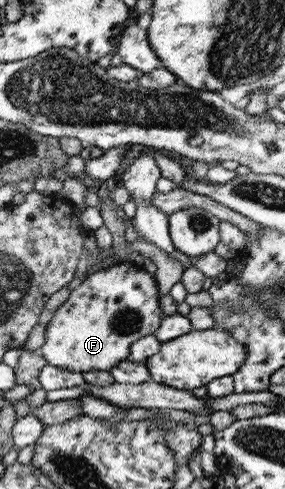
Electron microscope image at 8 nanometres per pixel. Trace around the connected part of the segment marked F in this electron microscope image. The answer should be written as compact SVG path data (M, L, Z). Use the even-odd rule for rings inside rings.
M124 262L108 267L100 266L71 292L69 299L54 311L45 332L45 343L39 349L46 362L63 370L84 373L89 370L113 368L130 356L130 346L143 336L154 334L165 318L161 311L160 293L154 276L140 266Z

